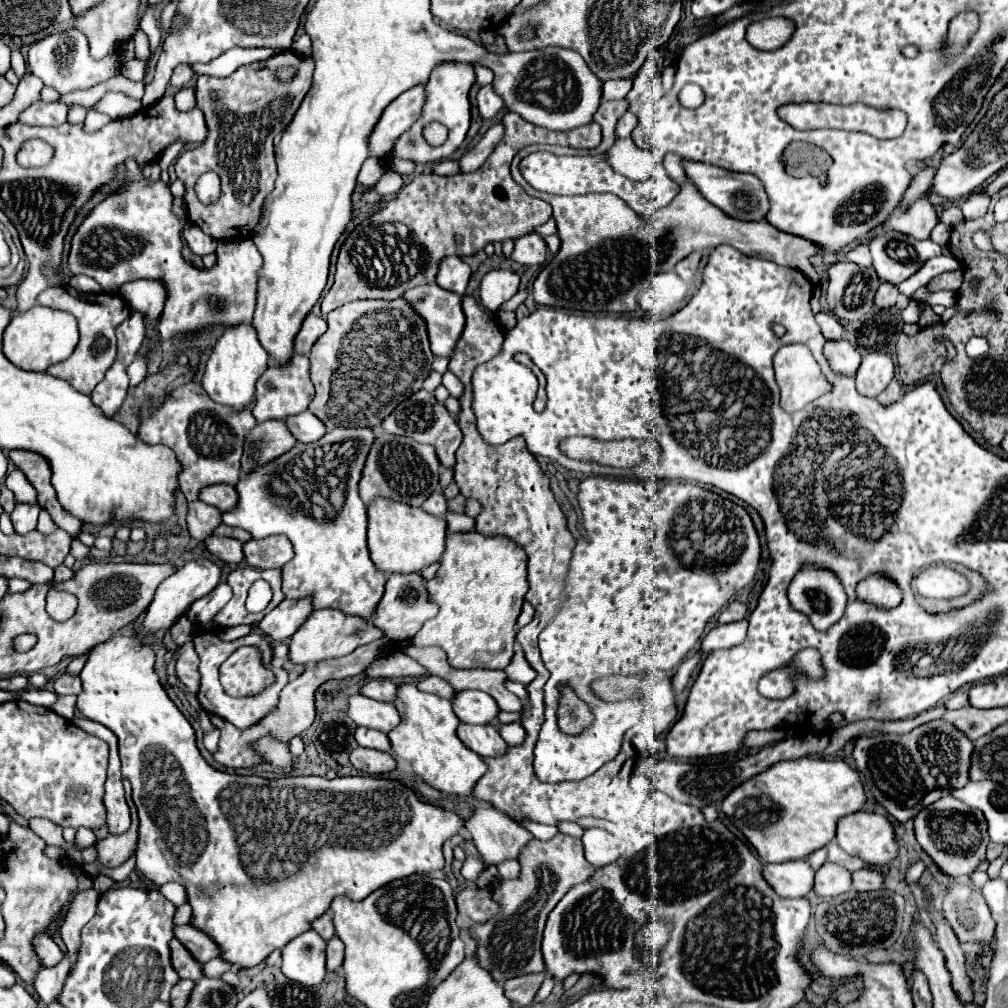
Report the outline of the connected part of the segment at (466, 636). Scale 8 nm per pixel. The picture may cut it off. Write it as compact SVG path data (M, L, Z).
M464 532L464 534L448 534L446 550L440 560L440 570L428 582L428 592L432 600L438 604L440 612L432 620L428 620L422 630L414 636L416 646L440 646L448 654L448 664L452 668L494 668L504 670L512 658L514 646L514 626L520 614L524 594L528 592L526 582L526 554L524 550L508 538L496 536L486 538L480 532Z

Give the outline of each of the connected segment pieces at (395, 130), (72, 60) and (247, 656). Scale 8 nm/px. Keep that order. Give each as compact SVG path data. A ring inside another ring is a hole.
M414 86L412 90L398 96L392 104L388 104L386 112L376 122L372 136L368 140L370 154L376 158L388 156L394 148L396 140L418 120L424 104L424 86Z
M68 28L64 32L46 36L38 40L36 44L32 44L28 52L28 64L30 64L32 74L36 74L46 86L52 86L60 94L68 94L72 90L82 90L82 88L92 88L94 84L106 82L120 74L118 56L110 52L102 60L92 60L88 52L88 38L76 28Z
M252 646L238 648L219 671L221 685L233 697L258 694L272 682L272 674L260 664L260 650Z

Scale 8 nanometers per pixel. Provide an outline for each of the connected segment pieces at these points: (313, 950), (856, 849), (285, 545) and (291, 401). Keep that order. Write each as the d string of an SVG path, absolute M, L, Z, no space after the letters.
M308 930L296 936L282 950L284 976L304 986L320 984L326 974L324 950L326 950L326 942L318 936L318 932Z
M864 810L840 820L836 826L836 842L848 854L860 856L876 866L888 864L898 852L890 820L882 814Z
M268 536L244 544L244 560L254 568L282 568L292 556L294 550L286 536Z
M294 354L292 360L288 360L288 364L270 362L264 376L260 376L260 380L256 384L256 404L252 410L254 418L258 422L272 420L272 418L284 420L290 414L298 414L298 412L306 410L314 398L314 386L312 386L308 368L310 368L308 356L298 356L298 354Z

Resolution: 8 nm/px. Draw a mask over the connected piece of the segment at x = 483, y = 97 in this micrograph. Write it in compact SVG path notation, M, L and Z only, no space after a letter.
M492 84L484 86L484 88L478 92L478 108L480 108L480 116L482 116L484 120L494 118L502 106L504 106L504 102L502 102L502 98L494 92Z

